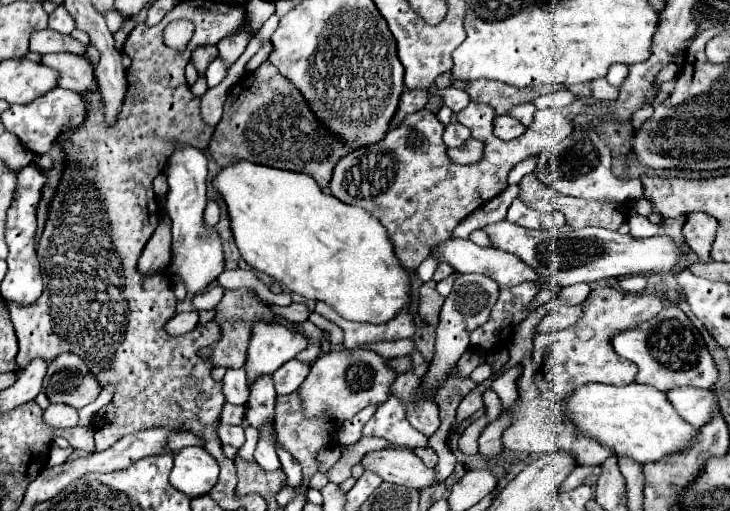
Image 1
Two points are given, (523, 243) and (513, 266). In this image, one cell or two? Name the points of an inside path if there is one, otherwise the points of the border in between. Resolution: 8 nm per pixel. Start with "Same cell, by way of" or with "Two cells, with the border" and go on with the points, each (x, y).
Two cells, with the border (493, 247), (515, 254), (530, 268), (533, 268), (537, 275), (545, 276), (545, 279), (551, 279), (553, 282), (560, 283), (563, 287)

